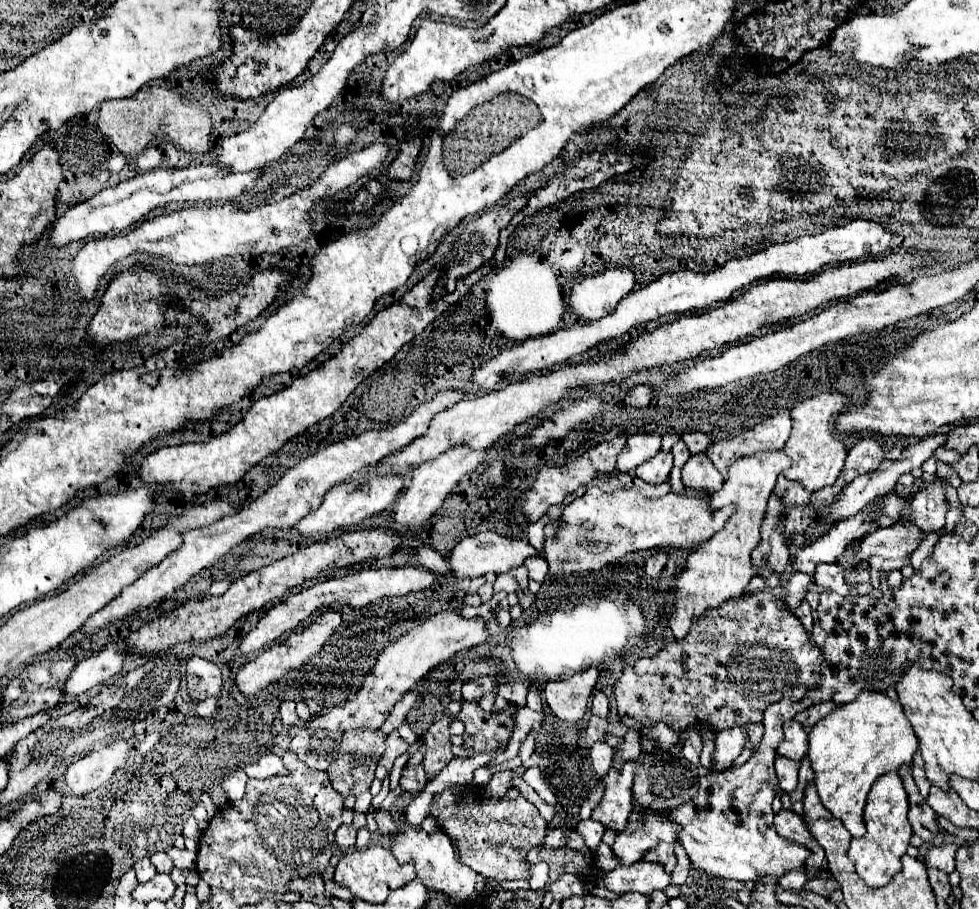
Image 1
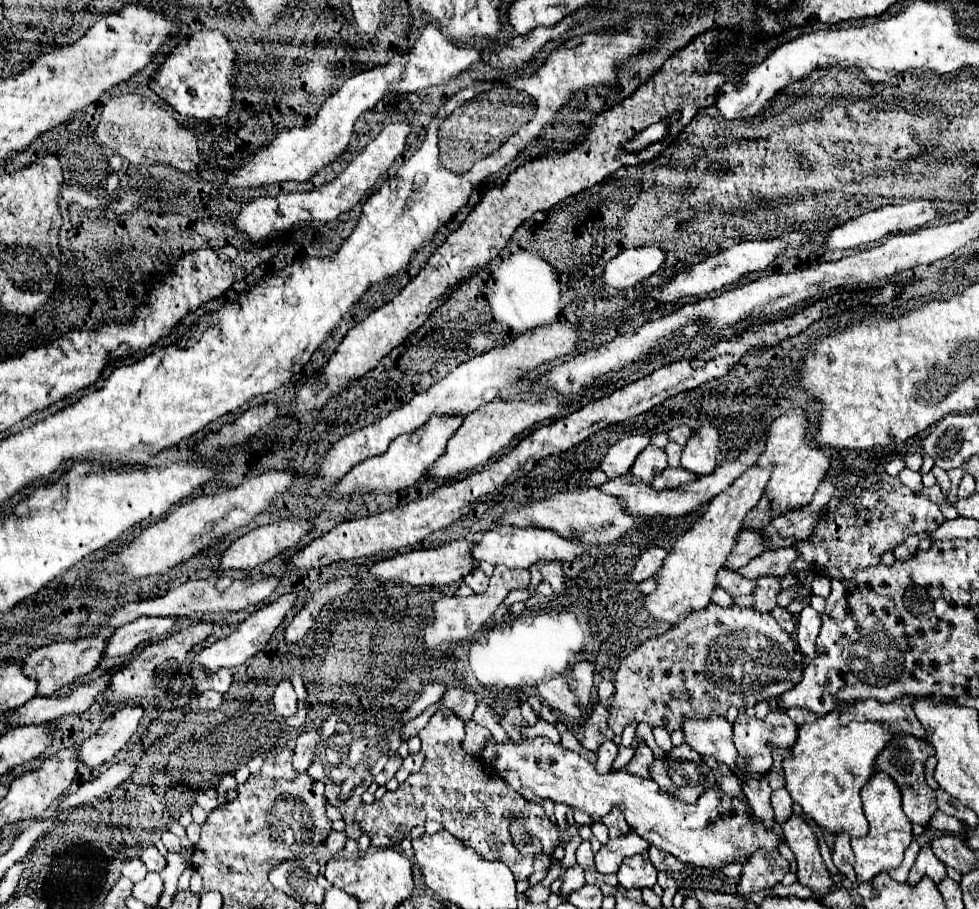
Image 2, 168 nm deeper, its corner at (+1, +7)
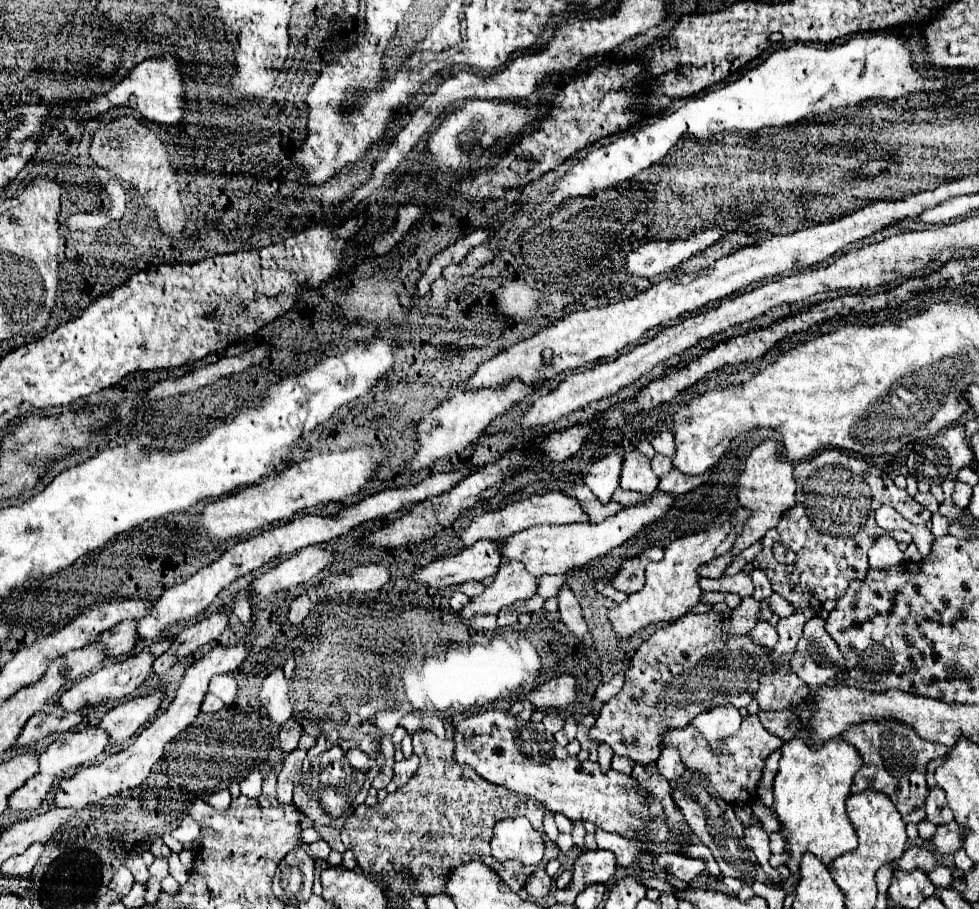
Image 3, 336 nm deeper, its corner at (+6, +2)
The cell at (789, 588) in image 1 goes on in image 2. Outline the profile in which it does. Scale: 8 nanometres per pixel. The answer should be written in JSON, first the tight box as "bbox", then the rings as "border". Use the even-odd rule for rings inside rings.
{"bbox":[753,577,783,613],"border":[[[759,577],[757,587],[753,591],[753,597],[755,597],[753,607],[759,609],[761,613],[771,613],[777,607],[777,595],[781,591],[783,587],[779,585],[777,577]]]}

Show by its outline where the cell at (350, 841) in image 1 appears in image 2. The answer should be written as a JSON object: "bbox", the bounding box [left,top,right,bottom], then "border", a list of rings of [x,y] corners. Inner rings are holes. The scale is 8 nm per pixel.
{"bbox":[325,831,347,853],"border":[[[331,831],[329,837],[327,837],[327,841],[325,841],[325,845],[329,847],[329,851],[339,853],[339,851],[343,851],[345,841],[347,841],[347,835],[343,831]]]}

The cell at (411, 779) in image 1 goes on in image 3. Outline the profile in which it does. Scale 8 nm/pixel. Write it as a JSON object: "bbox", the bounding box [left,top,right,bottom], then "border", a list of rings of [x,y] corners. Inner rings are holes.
{"bbox":[394,754,418,788],"border":[[[414,754],[410,758],[404,758],[404,760],[396,762],[394,764],[394,784],[400,788],[406,782],[410,782],[410,778],[416,772],[416,768],[418,768],[418,758]]]}

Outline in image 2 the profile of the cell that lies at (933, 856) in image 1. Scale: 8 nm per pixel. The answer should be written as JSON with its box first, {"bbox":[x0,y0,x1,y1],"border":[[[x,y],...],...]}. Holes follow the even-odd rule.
{"bbox":[907,845,947,885],"border":[[[931,845],[921,847],[921,851],[919,851],[919,855],[915,859],[915,865],[909,871],[907,883],[915,885],[915,881],[919,881],[923,875],[931,877],[935,883],[939,883],[947,875],[945,873],[945,865],[941,865],[941,861],[937,861],[937,855],[933,853]]]}

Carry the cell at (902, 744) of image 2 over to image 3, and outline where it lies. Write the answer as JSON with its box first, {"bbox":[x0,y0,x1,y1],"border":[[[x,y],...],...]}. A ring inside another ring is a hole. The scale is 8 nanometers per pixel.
{"bbox":[840,718,948,824],"border":[[[890,718],[884,722],[860,722],[860,726],[852,726],[852,730],[846,730],[840,736],[840,740],[852,744],[862,756],[862,766],[852,782],[852,794],[864,790],[884,792],[898,808],[904,822],[918,824],[926,818],[924,814],[924,800],[928,796],[926,766],[932,758],[948,754],[948,748],[920,738],[912,730],[912,726],[892,722]]]}

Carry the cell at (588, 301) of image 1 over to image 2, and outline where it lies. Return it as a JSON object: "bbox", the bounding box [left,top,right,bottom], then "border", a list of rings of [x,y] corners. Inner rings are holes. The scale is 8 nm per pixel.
{"bbox":[601,247,665,297],"border":[[[637,247],[621,251],[613,257],[605,271],[601,291],[605,297],[615,297],[619,291],[633,287],[635,283],[653,275],[665,261],[665,251],[659,247]]]}

